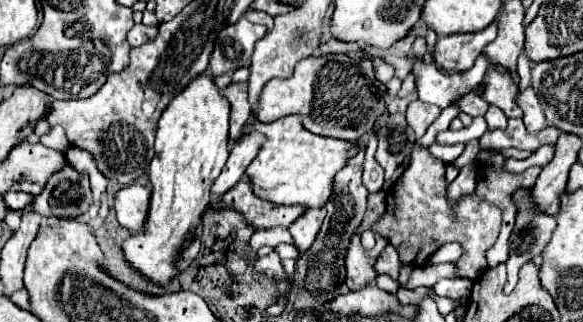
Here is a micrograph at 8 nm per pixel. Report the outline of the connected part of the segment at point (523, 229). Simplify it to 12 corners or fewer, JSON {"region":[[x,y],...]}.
{"region":[[518,190],[520,212],[510,236],[506,292],[520,266],[538,256],[554,218],[534,216],[530,192]]}

